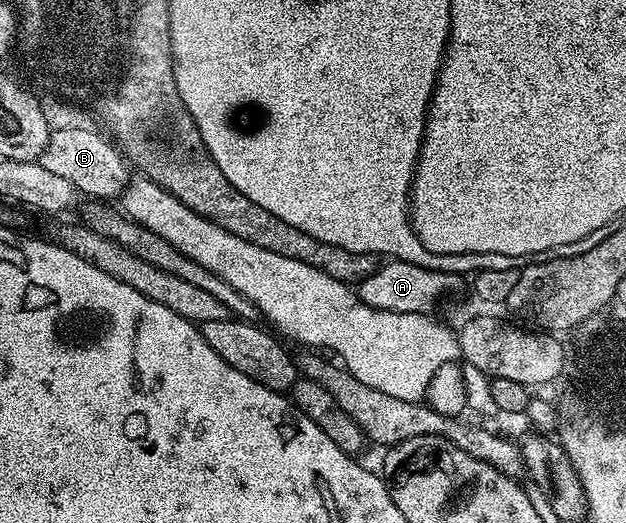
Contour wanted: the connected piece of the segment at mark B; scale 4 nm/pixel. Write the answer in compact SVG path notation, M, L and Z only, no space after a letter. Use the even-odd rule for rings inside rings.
M62 127L59 131L58 128L51 130L48 145L44 145L40 161L44 169L72 181L72 185L76 185L76 189L83 196L91 195L91 200L94 201L117 200L128 186L128 163L123 152L105 134L103 135L90 127Z

